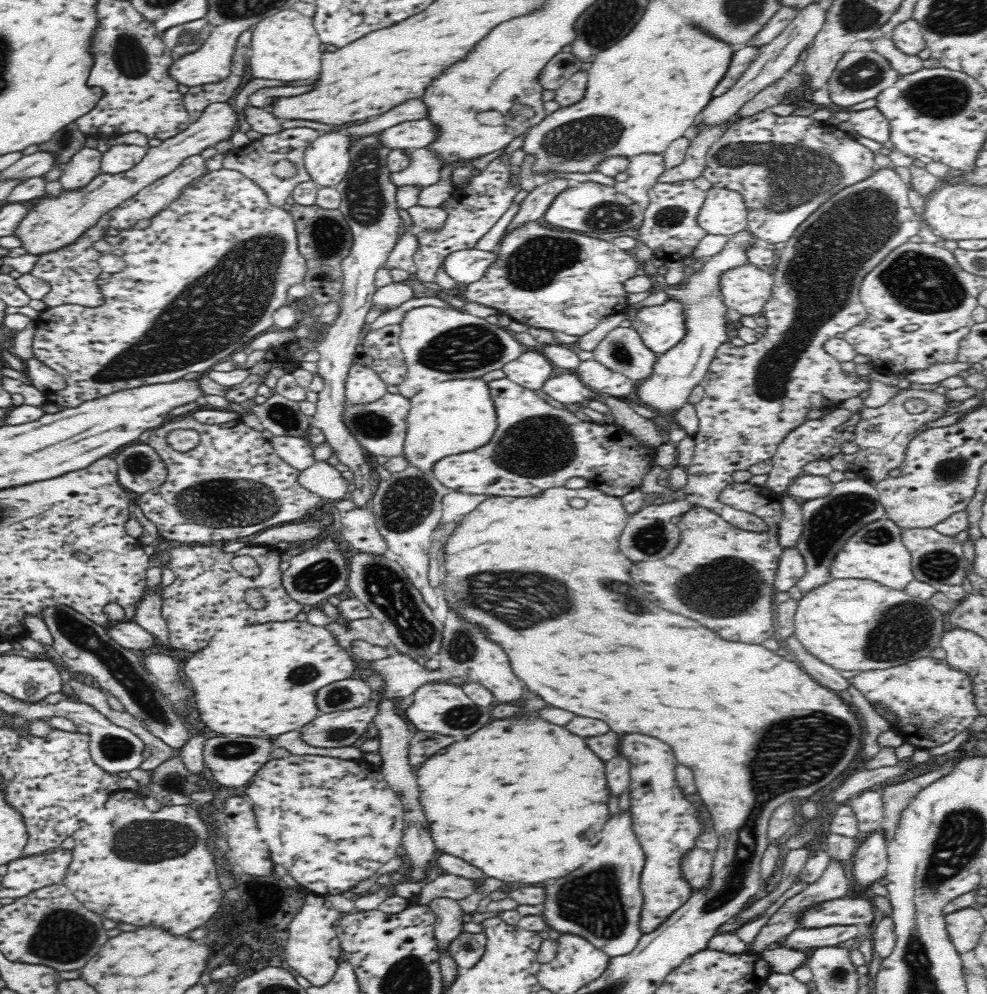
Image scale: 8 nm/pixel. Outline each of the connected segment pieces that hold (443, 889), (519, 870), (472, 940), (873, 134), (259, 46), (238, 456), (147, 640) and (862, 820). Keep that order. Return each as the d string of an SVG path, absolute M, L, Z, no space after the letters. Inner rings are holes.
M444 873L421 885L421 892L415 899L420 902L420 905L429 905L435 898L442 897L448 897L454 901L462 900L477 889L476 882L472 882L468 878Z
M532 716L494 720L476 734L470 734L470 738L442 748L418 770L418 784L436 848L504 882L540 884L570 874L588 862L586 854L578 854L578 850L608 820L610 790L604 762L586 746L584 738Z
M464 931L449 946L450 954L460 968L473 967L485 953L487 938L484 933L475 934Z
M876 106L863 110L847 110L850 114L853 133L876 142L886 142L890 136L889 120Z
M293 8L281 10L258 22L252 31L252 72L251 78L266 78L266 80L310 80L320 74L322 62L322 43L313 25L313 18L306 17Z
M187 413L181 420L152 429L146 443L155 448L166 463L167 479L158 488L135 497L146 518L154 522L166 540L189 545L222 545L235 542L274 525L299 521L323 499L298 483L300 471L276 454L271 441L262 435L262 431L248 428L240 420L232 424L210 425L200 423L192 413ZM178 429L197 430L200 435L198 446L185 453L172 449L167 443L166 434L170 430Z
M134 620L116 622L108 629L108 635L125 648L137 650L138 653L158 645L156 636L146 631Z
M881 788L864 790L850 798L846 804L850 805L855 812L861 838L880 829L880 824L884 818Z

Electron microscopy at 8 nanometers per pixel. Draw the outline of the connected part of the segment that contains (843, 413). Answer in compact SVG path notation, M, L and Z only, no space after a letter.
M836 407L830 413L824 413L820 418L806 418L802 424L778 444L777 451L772 456L773 468L769 472L769 478L765 486L774 492L784 494L785 490L794 478L803 474L803 467L812 460L829 460L835 454L842 452L843 429L853 420L855 416L850 410Z

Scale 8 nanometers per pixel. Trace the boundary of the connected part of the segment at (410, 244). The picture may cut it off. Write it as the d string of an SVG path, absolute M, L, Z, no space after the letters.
M398 207L398 214L405 223L406 232L400 238L400 240L392 248L388 256L388 260L380 266L380 268L386 268L388 270L393 268L399 268L408 272L409 276L415 278L417 273L416 263L414 263L414 253L418 250L418 239L416 239L416 230L412 223L412 217L408 213L408 209Z

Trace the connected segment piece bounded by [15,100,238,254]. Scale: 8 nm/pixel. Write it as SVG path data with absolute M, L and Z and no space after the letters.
M233 100L213 102L204 109L200 118L192 121L186 130L183 130L180 134L172 138L163 140L159 146L148 147L147 154L144 155L142 162L136 164L132 170L128 170L128 172L122 174L100 174L100 176L96 176L88 186L84 186L82 190L62 191L58 198L48 196L36 199L34 201L34 207L31 208L32 210L30 210L26 218L20 222L20 225L17 226L15 235L21 240L21 246L26 248L30 254L46 254L46 252L58 250L58 248L62 248L62 246L68 246L72 244L72 242L76 242L86 230L92 228L92 226L96 226L99 219L110 213L110 210L114 210L114 208L120 206L125 200L138 194L140 190L146 189L146 186L153 185L156 180L172 173L179 165L182 165L182 162L186 161L186 158L200 155L207 148L214 147L219 142L230 140L237 128L238 112L234 109Z

